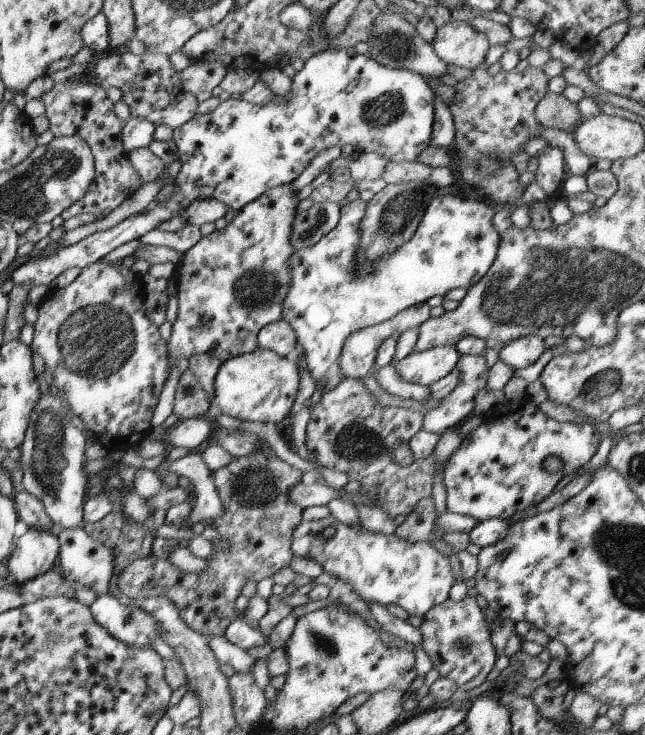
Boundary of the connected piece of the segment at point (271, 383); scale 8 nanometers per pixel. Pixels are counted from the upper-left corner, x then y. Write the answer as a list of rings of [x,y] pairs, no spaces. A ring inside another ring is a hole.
[[[256,347],[253,352],[233,356],[220,364],[213,380],[213,398],[211,398],[210,404],[215,405],[220,414],[227,414],[227,416],[249,422],[268,422],[280,427],[288,421],[291,415],[290,410],[293,400],[295,400],[295,394],[297,394],[297,386],[299,386],[299,376],[296,364],[291,357],[280,357],[272,350]]]

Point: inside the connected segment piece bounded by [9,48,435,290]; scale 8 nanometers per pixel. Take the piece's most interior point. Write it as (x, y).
(233, 154)

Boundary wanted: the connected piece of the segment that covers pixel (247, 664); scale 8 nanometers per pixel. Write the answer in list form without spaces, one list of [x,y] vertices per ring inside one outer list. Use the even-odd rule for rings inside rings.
[[[225,635],[211,636],[208,647],[219,665],[229,665],[233,671],[241,672],[241,674],[243,672],[249,674],[253,669],[256,660],[249,656],[247,651],[230,643]]]

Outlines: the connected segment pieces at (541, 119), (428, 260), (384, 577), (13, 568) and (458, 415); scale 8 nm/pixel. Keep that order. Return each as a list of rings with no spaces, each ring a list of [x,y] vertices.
[[[548,92],[535,105],[534,116],[542,128],[572,132],[580,122],[576,103],[570,103],[562,94]]]
[[[445,194],[430,200],[413,236],[405,244],[401,244],[393,252],[381,254],[373,262],[371,272],[361,276],[355,270],[355,254],[359,248],[359,224],[365,214],[365,206],[367,203],[358,198],[345,203],[339,210],[337,224],[325,236],[313,246],[294,249],[289,258],[291,280],[289,290],[282,300],[283,310],[279,318],[293,328],[296,342],[304,350],[306,368],[320,393],[333,390],[344,379],[338,358],[344,340],[351,332],[389,320],[401,310],[419,302],[426,302],[433,296],[443,297],[455,288],[471,288],[489,270],[498,249],[499,234],[491,226],[491,218],[497,207],[486,199]]]
[[[331,516],[311,521],[302,520],[293,529],[290,549],[293,555],[311,558],[323,568],[323,572],[347,582],[351,586],[351,590],[367,605],[395,604],[395,606],[403,608],[408,616],[421,618],[429,608],[447,600],[449,588],[453,586],[455,581],[447,557],[441,555],[428,541],[407,542],[397,538],[394,533],[390,535],[373,534],[365,527],[353,528],[353,526],[347,526],[339,521],[335,522]]]
[[[27,528],[7,560],[8,583],[20,585],[51,570],[58,552],[56,533]]]
[[[460,355],[456,368],[461,380],[435,408],[422,415],[420,430],[439,436],[472,414],[473,398],[487,382],[486,362],[479,355]]]

